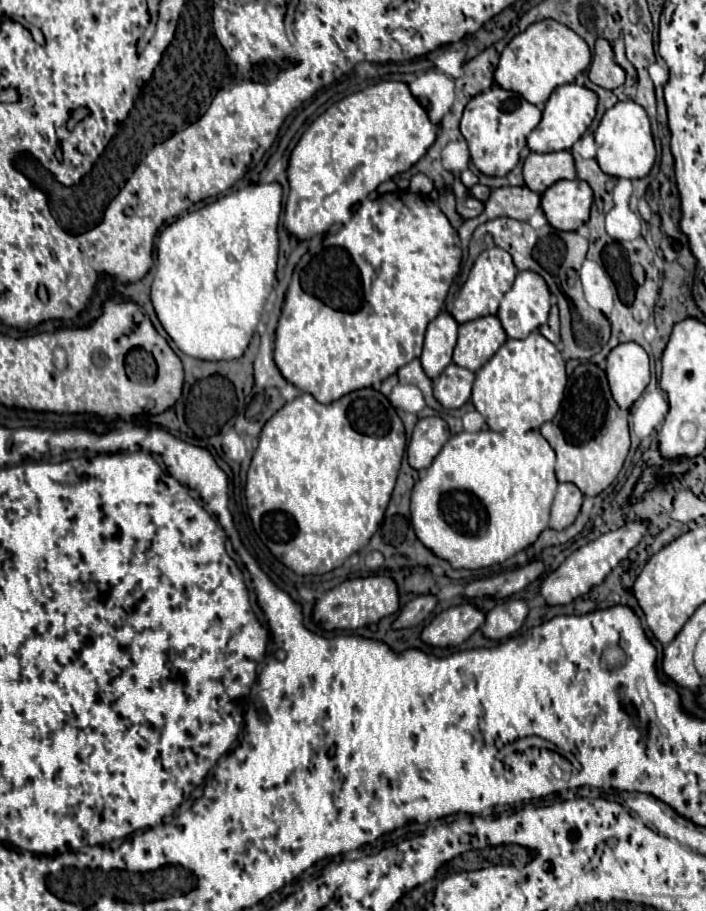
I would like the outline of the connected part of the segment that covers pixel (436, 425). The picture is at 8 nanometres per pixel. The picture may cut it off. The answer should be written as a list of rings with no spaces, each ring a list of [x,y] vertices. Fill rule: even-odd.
[[[425,417],[421,419],[411,435],[411,441],[407,445],[407,459],[409,465],[417,471],[427,469],[439,449],[449,439],[447,423],[441,417]]]

